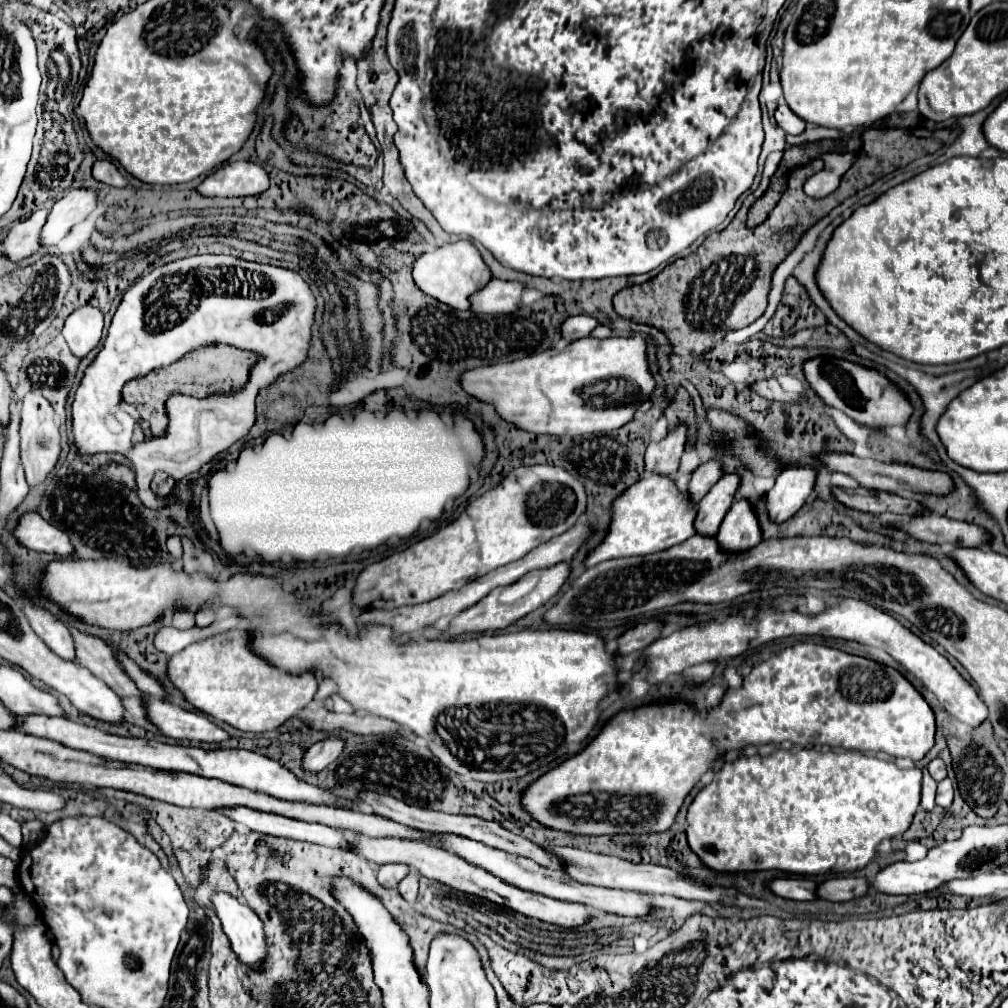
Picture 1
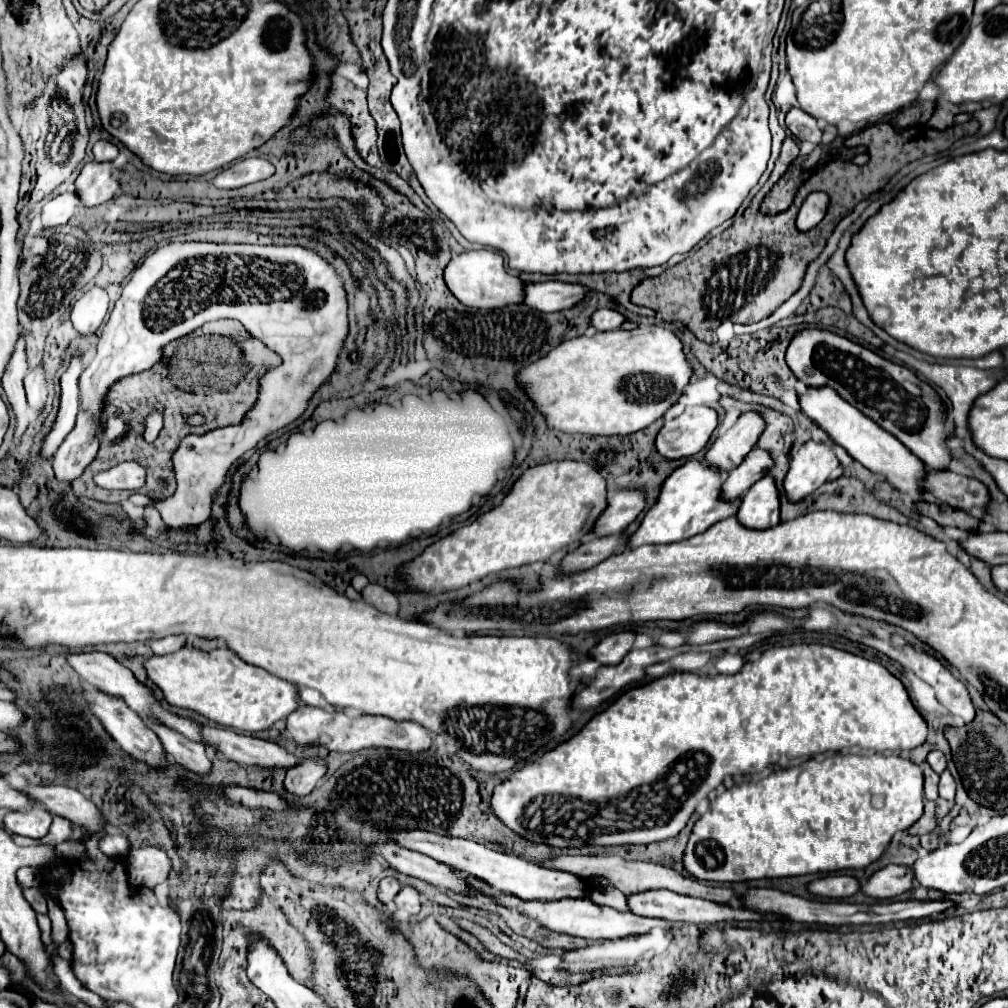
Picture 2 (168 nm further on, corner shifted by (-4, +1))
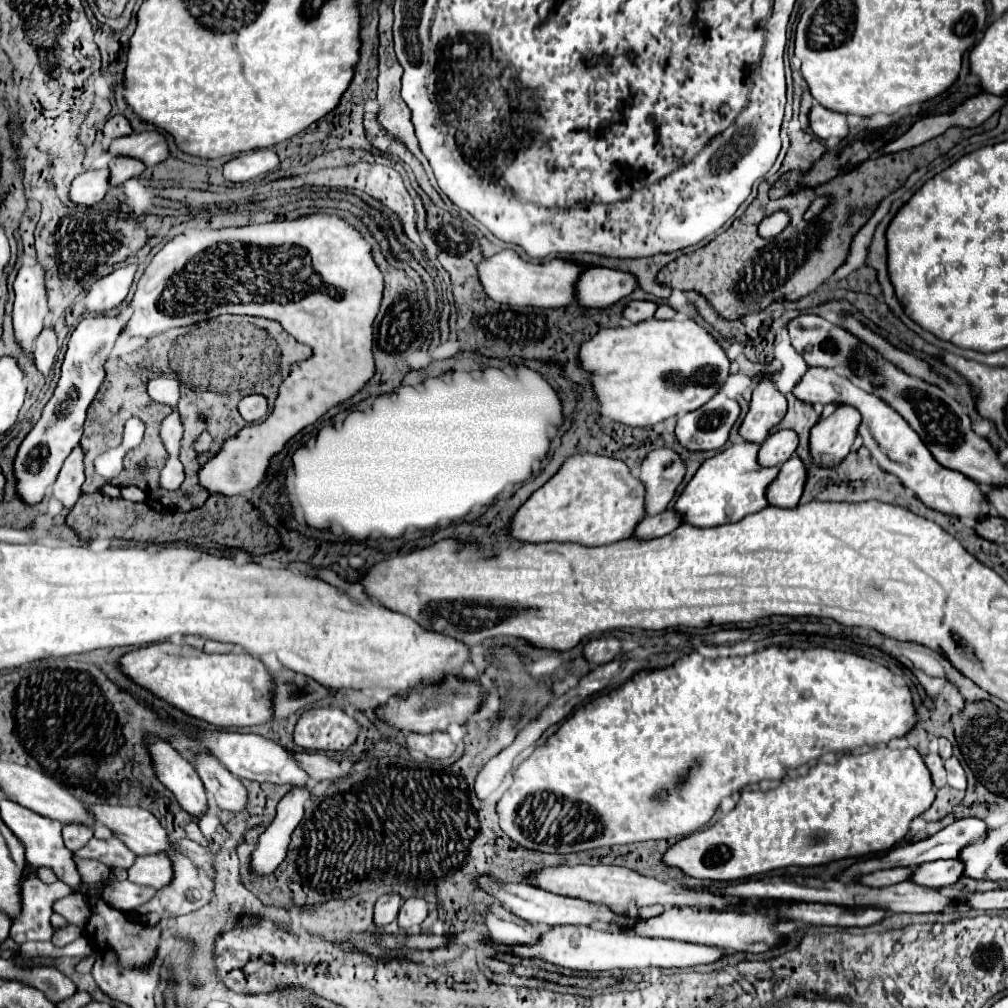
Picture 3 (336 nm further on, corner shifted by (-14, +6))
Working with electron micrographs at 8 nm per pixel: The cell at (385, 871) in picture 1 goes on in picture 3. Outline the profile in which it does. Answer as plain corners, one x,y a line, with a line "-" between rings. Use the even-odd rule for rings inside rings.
386,893
378,899
376,903
376,909
374,909
374,921
378,925
386,925
386,923
392,923
398,915
398,909
402,905
402,897
400,893

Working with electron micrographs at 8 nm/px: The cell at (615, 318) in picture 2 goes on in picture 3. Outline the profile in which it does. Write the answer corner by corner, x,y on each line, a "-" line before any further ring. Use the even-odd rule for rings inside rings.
630,301
630,305
626,305
626,309
622,311
622,317
628,319
630,323
640,323
654,317
656,309
658,309
658,303
652,303
652,301

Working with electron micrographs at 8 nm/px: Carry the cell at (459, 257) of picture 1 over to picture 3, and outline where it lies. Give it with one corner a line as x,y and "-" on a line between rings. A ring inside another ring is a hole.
512,249
498,251
492,257
484,257
478,263
478,281
484,293
498,303
508,305
532,305
532,307
562,307
574,301
574,281
584,271
584,267
552,259
548,263
536,265
518,257

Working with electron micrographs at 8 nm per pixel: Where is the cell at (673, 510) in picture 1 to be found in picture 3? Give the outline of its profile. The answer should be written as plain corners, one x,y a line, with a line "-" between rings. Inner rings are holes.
738,443
706,459
674,505
674,509
682,513
682,523
700,529
718,527
722,523
736,523
742,517
764,509
768,505
764,491
778,475
778,467
760,467
756,459
758,449
760,445
754,443

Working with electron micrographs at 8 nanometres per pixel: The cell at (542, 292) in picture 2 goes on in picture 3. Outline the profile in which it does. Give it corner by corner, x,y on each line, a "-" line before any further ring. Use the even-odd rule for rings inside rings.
606,267
586,269
578,279
574,283
574,301
582,307
608,307
630,295
636,287
634,275

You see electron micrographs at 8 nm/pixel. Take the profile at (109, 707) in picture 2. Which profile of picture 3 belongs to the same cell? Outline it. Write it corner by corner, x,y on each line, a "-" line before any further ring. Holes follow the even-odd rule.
146,735
146,747
150,749
158,781
176,795
180,807
194,817
204,815
208,809
208,797
192,763
158,735

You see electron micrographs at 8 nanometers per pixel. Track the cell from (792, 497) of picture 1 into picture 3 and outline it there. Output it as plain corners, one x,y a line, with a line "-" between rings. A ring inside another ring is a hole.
838,405
824,421
818,421
810,431
810,455
818,467
838,467
850,453
850,445
858,435
860,413
854,407

